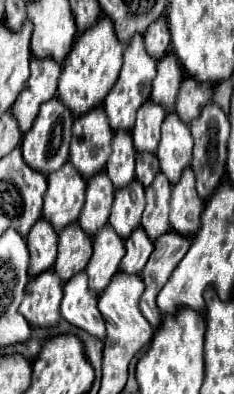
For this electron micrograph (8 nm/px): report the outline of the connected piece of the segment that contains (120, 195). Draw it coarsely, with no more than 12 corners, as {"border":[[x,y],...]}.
{"border":[[143,186],[117,190],[109,224],[121,238],[139,226]]}

